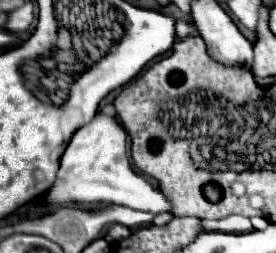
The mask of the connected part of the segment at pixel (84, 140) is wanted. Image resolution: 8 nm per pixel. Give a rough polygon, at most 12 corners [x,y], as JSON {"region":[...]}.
{"region":[[96,114],[66,146],[48,204],[174,206],[126,156],[116,118]]}

